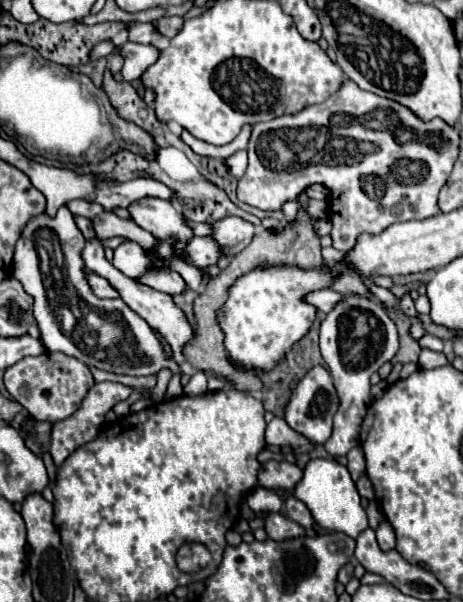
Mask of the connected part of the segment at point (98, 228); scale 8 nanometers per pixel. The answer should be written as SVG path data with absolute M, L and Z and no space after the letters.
M100 213L92 219L92 227L96 231L96 237L100 241L104 239L112 239L116 235L120 237L128 237L130 241L136 241L140 247L144 247L146 251L156 251L158 249L158 241L152 233L144 231L142 227L138 227L136 223L132 221L126 221L126 219L120 219L118 215L114 213Z

